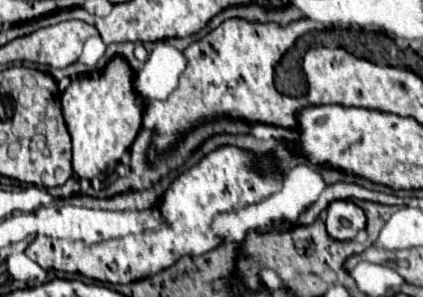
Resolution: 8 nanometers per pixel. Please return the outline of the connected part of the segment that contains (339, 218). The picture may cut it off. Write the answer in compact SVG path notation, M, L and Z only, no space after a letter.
M335 200L327 208L327 234L335 240L353 240L361 228L365 228L365 216L351 200Z

